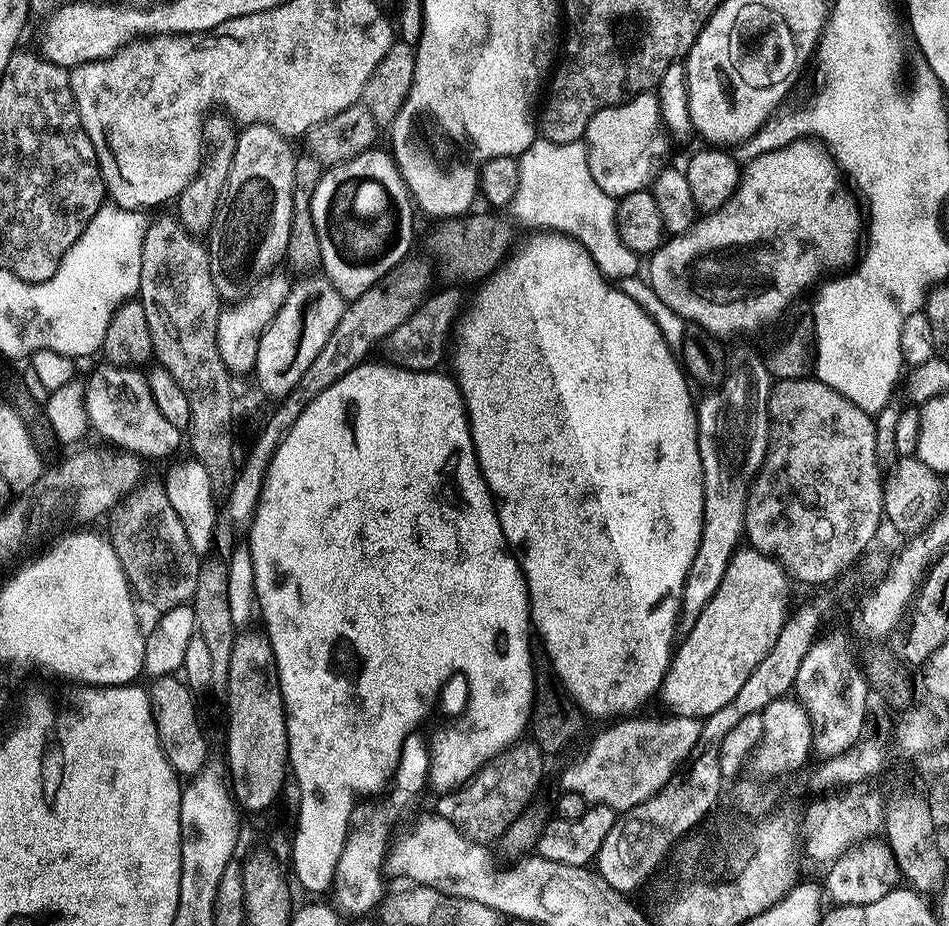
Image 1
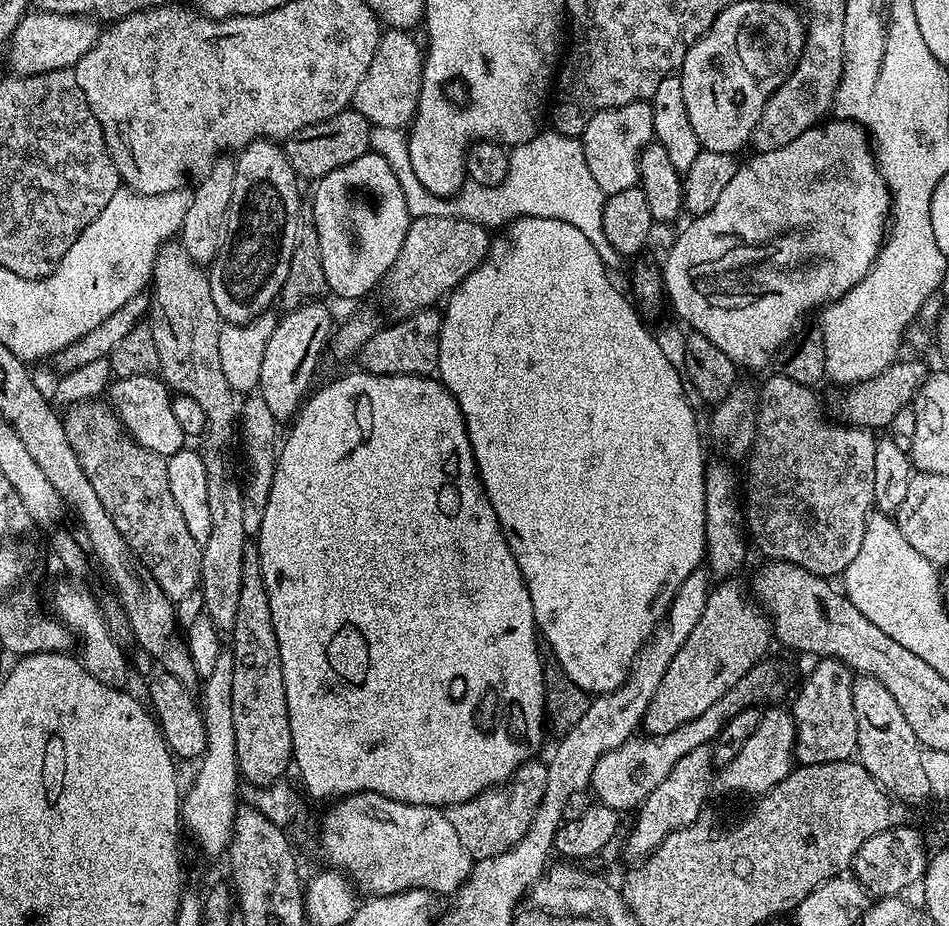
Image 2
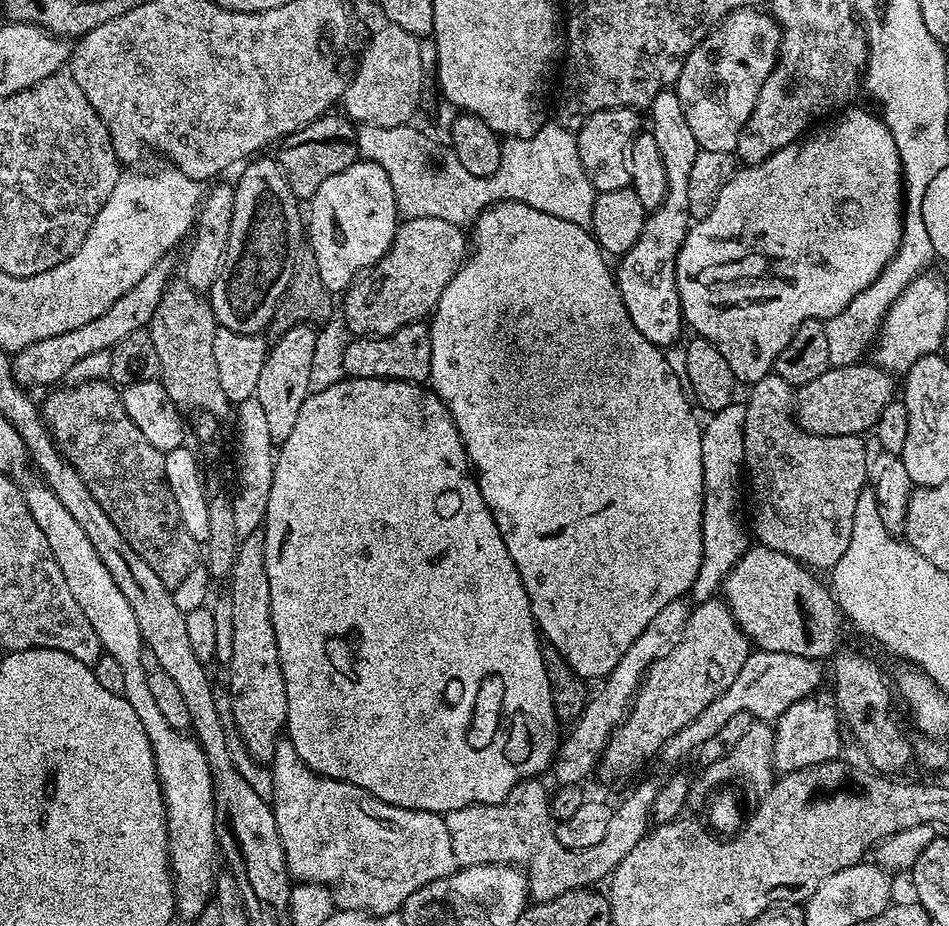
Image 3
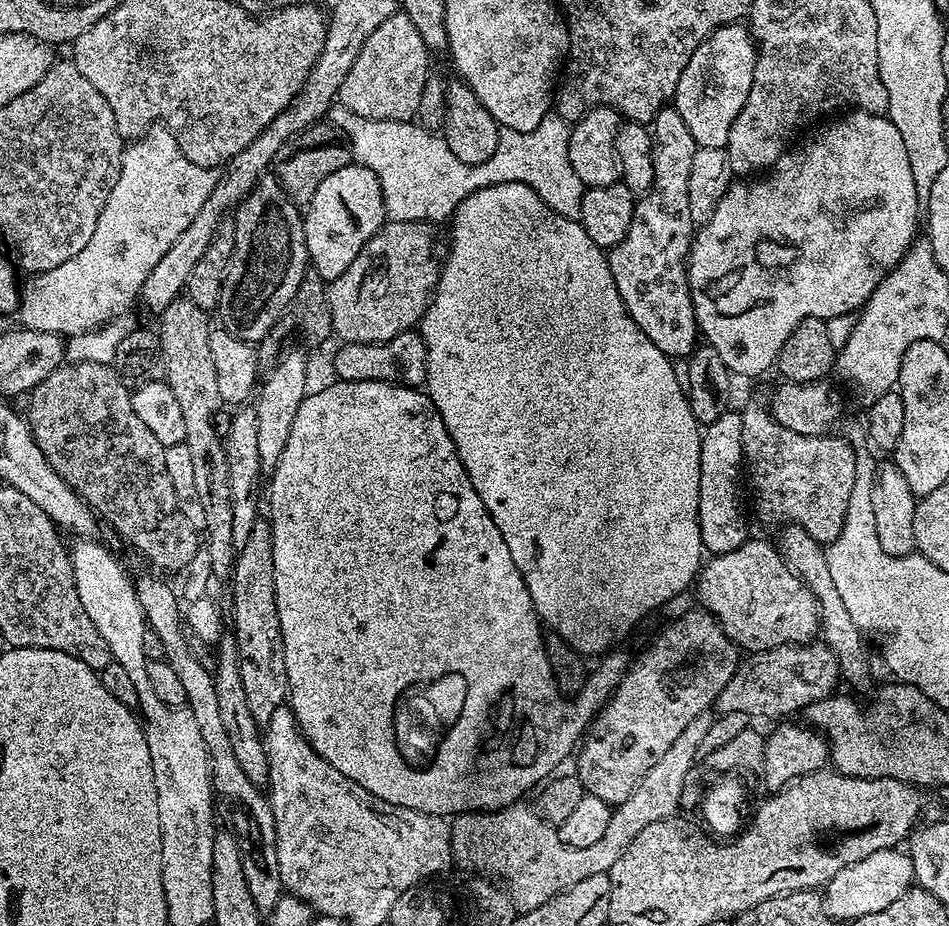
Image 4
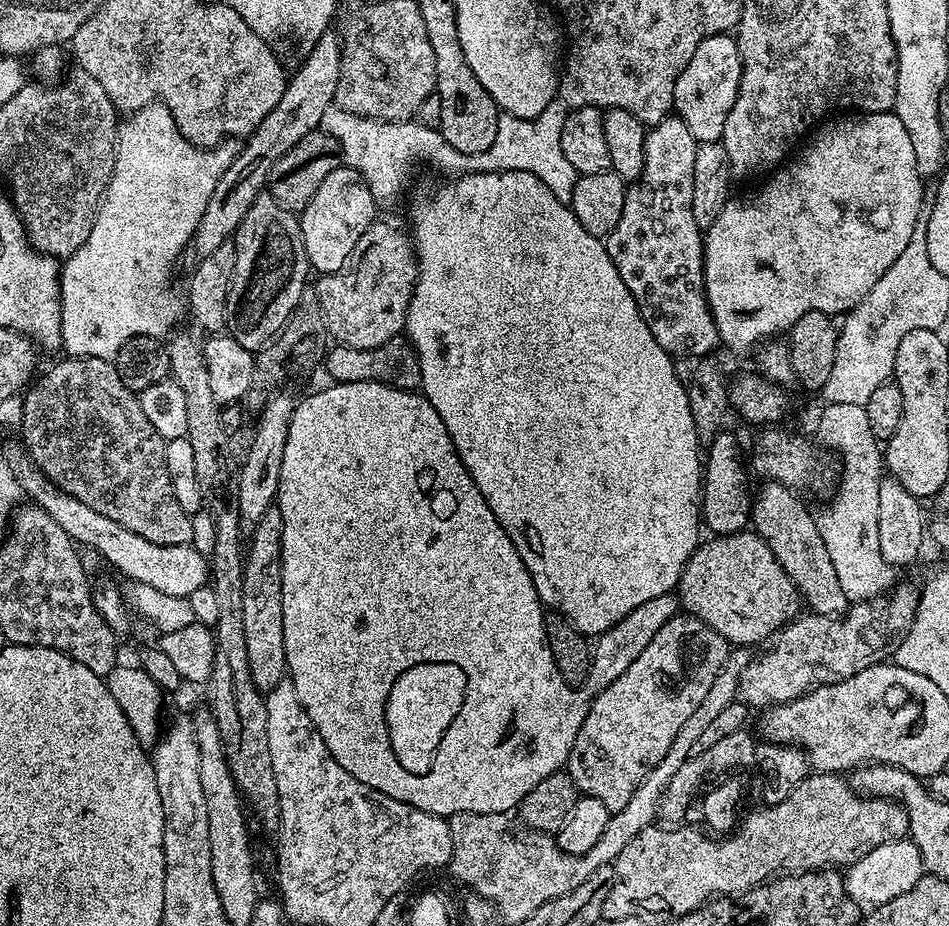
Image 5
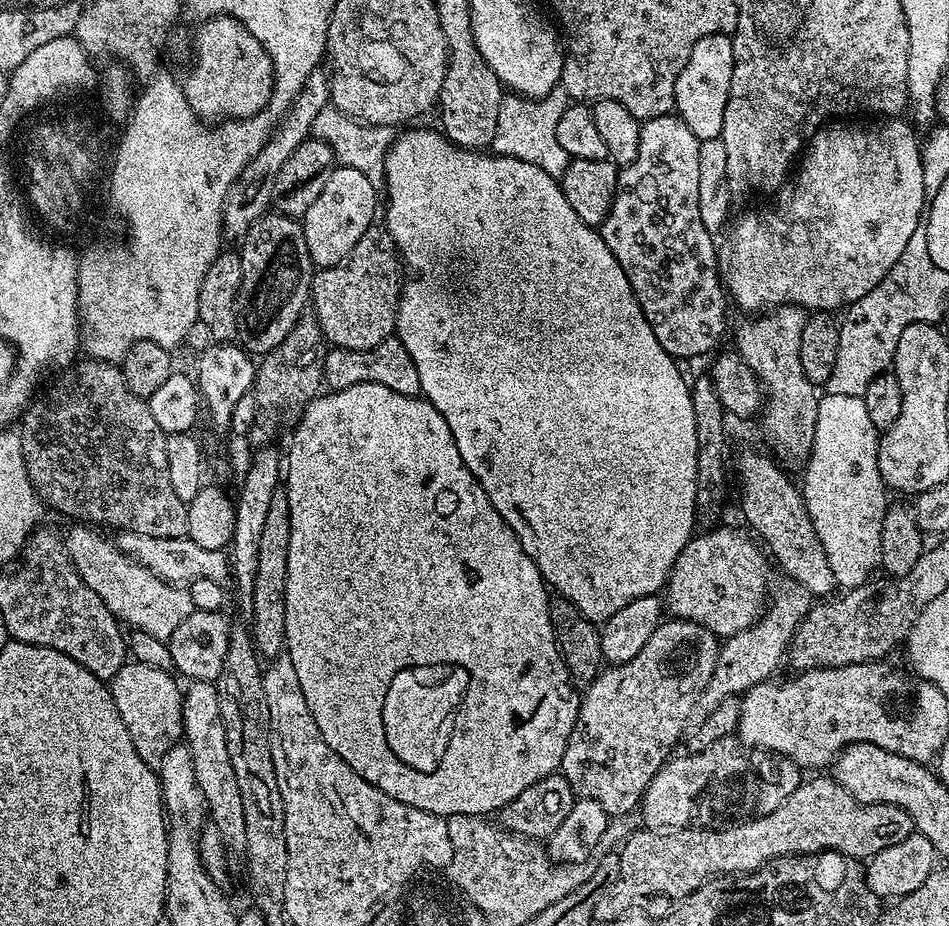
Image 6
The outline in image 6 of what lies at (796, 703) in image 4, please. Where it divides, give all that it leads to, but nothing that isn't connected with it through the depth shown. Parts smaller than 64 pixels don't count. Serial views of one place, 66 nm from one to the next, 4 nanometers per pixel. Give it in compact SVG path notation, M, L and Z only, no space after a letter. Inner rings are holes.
M910 570L904 579L895 581L896 592L884 592L880 596L880 605L876 608L876 628L872 625L872 616L864 609L864 600L859 595L859 591L852 590L837 602L836 605L828 604L832 602L816 602L812 608L804 615L796 633L792 636L792 643L789 644L786 653L787 659L792 659L793 669L807 670L809 668L841 668L851 664L866 664L879 661L884 655L895 646L896 643L903 641L912 630L912 625L917 623L918 617L924 611L924 600L916 596L916 572Z

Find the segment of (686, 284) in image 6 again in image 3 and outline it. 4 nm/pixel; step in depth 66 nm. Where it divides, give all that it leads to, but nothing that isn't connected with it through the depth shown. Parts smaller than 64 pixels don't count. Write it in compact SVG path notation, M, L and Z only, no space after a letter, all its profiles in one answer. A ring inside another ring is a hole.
M665 90L654 98L650 109L652 124L650 130L658 141L658 150L662 150L662 158L666 166L668 193L662 206L651 209L647 213L642 232L638 234L638 242L634 242L625 256L619 257L615 265L616 285L622 294L622 302L638 330L642 330L642 338L663 350L675 345L680 331L685 331L684 315L678 298L678 282L676 281L676 259L680 253L682 242L690 227L686 189L690 183L690 170L694 167L694 158L702 149L694 142L694 133L686 123L686 114L682 111L682 102L675 90Z

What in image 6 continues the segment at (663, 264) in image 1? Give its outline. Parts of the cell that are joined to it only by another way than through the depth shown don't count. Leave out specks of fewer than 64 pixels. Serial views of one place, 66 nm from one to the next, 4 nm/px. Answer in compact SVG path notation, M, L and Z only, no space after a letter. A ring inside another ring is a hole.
M884 118L881 119L881 124L876 124L873 128L855 128L852 125L852 122L848 122L845 128L828 128L832 126L824 126L821 127L819 130L812 133L810 139L807 141L806 144L806 151L803 153L802 159L799 161L798 164L798 171L785 183L784 187L779 189L775 193L774 199L776 199L776 208L768 208L765 212L748 212L745 214L744 217L741 218L740 221L737 222L736 225L733 223L731 225L730 231L727 233L728 241L725 244L721 243L718 248L718 267L720 269L720 279L726 289L727 295L730 297L731 303L732 300L734 303L737 304L738 307L741 308L744 312L760 312L763 308L772 308L775 309L777 306L799 306L805 310L836 310L832 308L840 308L843 309L845 306L849 306L854 303L855 300L862 298L863 295L867 294L868 291L874 290L876 286L880 282L882 282L884 275L891 270L891 267L894 266L896 262L898 262L900 256L902 256L902 250L906 247L906 242L910 239L910 234L914 233L915 227L922 223L922 217L925 215L926 212L926 203L923 198L923 186L922 186L922 162L920 161L921 158L921 141L918 139L916 141L916 132L917 129L913 127L911 123L907 119L904 118ZM908 124L909 125L908 125ZM912 128L913 129L912 129ZM808 152L808 153L807 153ZM804 160L804 161L803 161ZM801 163L801 164L800 164ZM800 168L800 173L799 172ZM797 175L797 176L796 176ZM796 176L796 177L795 177ZM848 212L856 212L852 216L852 221L848 221ZM776 304L776 305L775 305Z

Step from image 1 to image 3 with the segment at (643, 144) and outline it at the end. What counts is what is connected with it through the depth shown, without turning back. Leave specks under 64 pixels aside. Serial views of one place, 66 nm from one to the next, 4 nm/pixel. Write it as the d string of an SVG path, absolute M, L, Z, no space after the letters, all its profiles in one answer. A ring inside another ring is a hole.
M607 108L583 117L575 133L578 158L582 160L582 170L586 172L586 178L590 178L597 192L629 187L628 148L636 133L641 131L640 116L641 113L635 108Z

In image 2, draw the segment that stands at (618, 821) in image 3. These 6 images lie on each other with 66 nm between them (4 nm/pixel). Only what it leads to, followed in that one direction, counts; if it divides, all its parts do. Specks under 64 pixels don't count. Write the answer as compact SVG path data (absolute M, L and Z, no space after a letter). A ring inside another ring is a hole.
M533 758L527 760L503 786L479 792L466 802L451 805L446 812L448 821L450 826L454 826L458 842L462 842L468 855L476 860L485 860L513 848L522 838L522 834L530 830L530 822L537 806L542 802L547 777L547 763L543 759Z

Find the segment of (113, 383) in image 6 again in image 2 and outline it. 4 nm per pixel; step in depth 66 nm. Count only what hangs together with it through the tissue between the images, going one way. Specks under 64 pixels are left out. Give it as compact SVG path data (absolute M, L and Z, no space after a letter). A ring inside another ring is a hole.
M84 398L73 404L76 405L62 416L66 438L70 438L70 446L74 446L74 454L78 454L78 462L82 462L86 478L90 478L90 486L94 486L98 498L102 498L106 514L110 514L114 526L118 526L118 534L122 534L126 546L130 546L169 600L177 602L197 591L202 546L194 542L174 503L174 494L170 494L167 459L138 443L103 399Z

